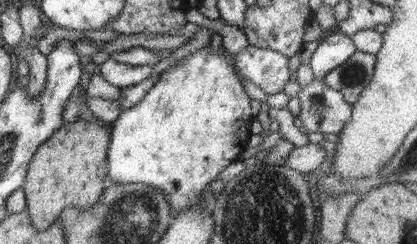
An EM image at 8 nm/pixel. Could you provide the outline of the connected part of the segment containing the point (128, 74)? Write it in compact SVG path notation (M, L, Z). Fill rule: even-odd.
M108 59L99 65L99 71L104 80L117 88L137 86L150 76L154 66L129 66L113 59Z

